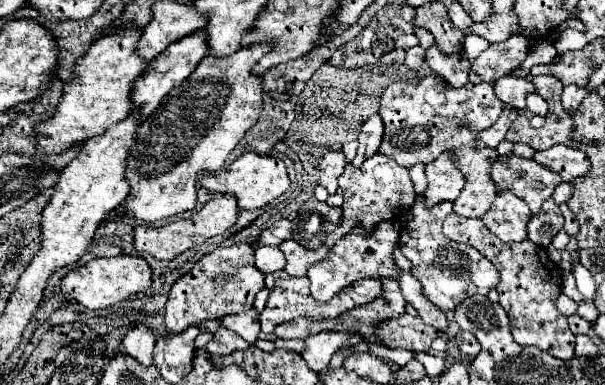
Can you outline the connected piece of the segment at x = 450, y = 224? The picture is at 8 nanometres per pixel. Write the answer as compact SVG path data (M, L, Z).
M455 211L449 213L449 217L443 223L445 237L461 243L473 245L481 255L485 255L497 269L499 269L499 303L505 309L505 313L511 319L511 335L521 345L535 345L541 351L569 361L573 357L575 347L575 335L567 327L567 319L559 315L555 307L555 299L561 293L561 281L563 273L561 269L549 259L545 249L539 249L539 245L531 241L521 243L501 243L485 225L481 219L469 219L461 217Z

